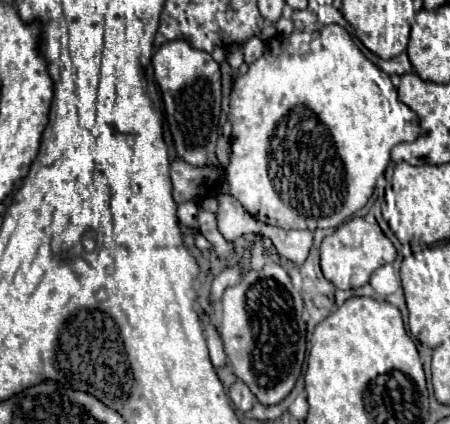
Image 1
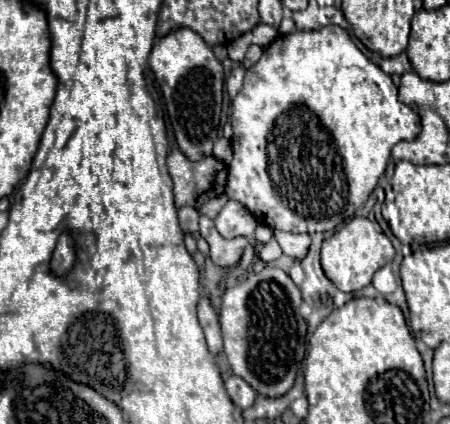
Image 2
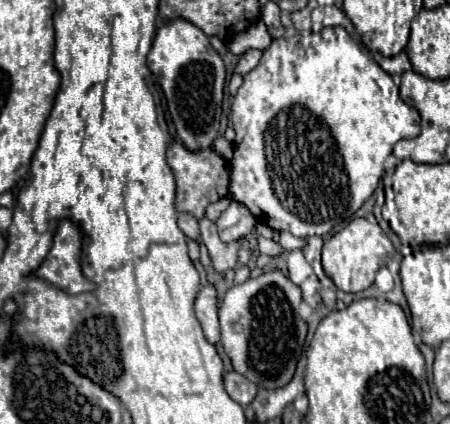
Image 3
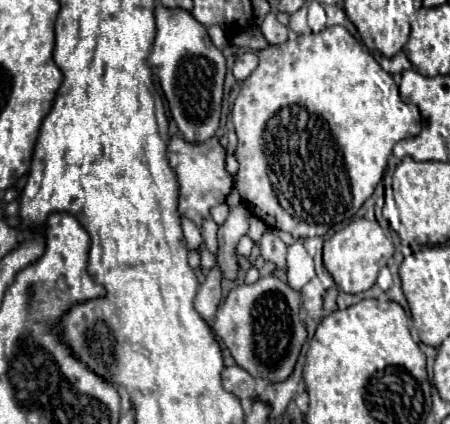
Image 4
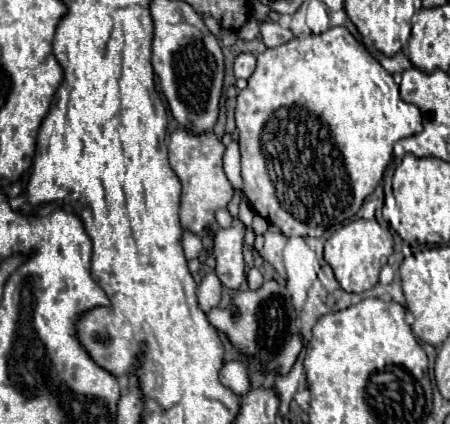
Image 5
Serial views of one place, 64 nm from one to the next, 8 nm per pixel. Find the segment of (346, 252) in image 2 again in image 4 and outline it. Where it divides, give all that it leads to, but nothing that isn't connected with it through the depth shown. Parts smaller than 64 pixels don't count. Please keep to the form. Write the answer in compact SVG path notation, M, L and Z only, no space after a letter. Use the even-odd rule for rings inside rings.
M366 218L352 220L346 228L338 230L332 238L324 242L324 266L338 284L340 290L358 294L376 284L376 276L380 268L394 254L394 244L388 230L380 228L378 222L370 222Z

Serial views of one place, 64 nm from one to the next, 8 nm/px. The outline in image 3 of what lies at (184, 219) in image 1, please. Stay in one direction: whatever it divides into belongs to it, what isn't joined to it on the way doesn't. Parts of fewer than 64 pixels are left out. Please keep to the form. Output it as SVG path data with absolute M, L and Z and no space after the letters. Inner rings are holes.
M180 212L180 214L178 214L178 226L180 226L180 230L182 230L188 238L192 238L192 240L198 240L198 238L200 238L198 220L196 220L192 214Z

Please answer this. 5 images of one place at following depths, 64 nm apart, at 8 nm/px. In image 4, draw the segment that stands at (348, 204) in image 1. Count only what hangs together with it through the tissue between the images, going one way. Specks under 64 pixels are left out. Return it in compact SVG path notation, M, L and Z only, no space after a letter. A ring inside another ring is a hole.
M330 26L318 34L302 34L292 40L286 40L284 44L272 44L272 46L264 48L258 56L260 56L258 68L252 72L252 76L248 76L242 82L240 92L232 106L232 122L234 122L236 136L238 136L238 146L236 146L238 172L236 172L234 188L240 192L242 204L246 204L246 208L256 218L260 218L266 226L284 230L284 232L292 234L294 238L320 236L320 226L330 228L334 224L342 224L342 222L350 220L360 210L360 206L372 196L376 184L384 176L384 168L388 164L388 156L392 154L394 144L398 140L420 134L420 128L422 128L420 112L414 104L406 104L400 98L398 86L394 84L392 76L382 70L382 66L372 58L372 54L366 50L366 46L360 44L344 26Z

